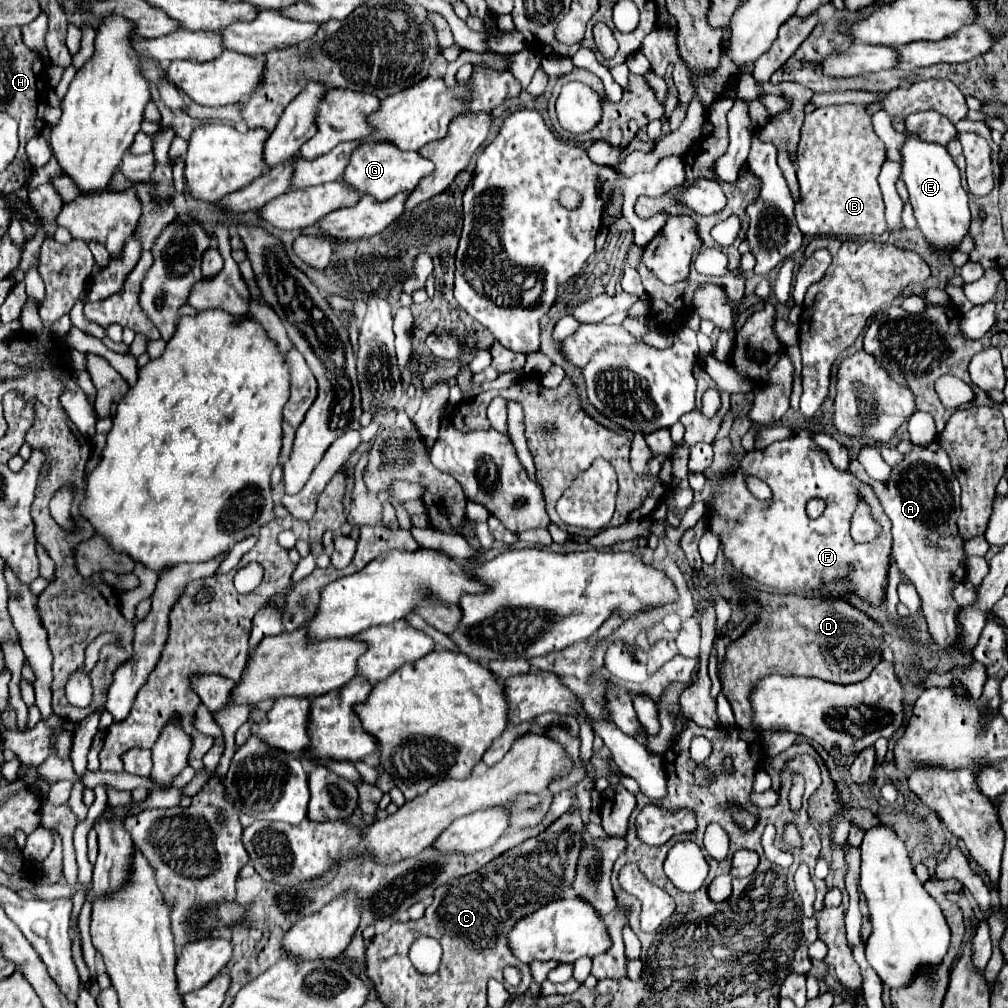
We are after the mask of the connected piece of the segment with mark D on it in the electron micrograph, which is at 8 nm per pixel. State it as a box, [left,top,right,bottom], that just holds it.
[720,591,884,729]

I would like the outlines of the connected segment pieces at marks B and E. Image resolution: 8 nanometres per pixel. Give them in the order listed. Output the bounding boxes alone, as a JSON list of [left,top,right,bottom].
[[796,105,888,237],[902,137,970,253]]

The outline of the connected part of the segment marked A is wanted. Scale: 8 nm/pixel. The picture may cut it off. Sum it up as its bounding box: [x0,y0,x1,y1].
[850,443,966,649]

